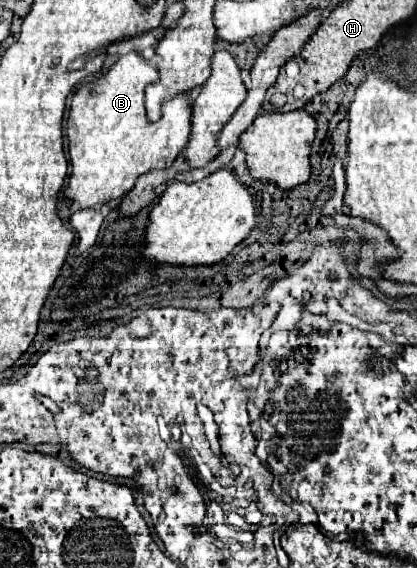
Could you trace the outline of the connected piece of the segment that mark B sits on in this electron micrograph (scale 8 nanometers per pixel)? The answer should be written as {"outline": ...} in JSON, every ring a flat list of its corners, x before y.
{"outline":[[133,50,119,56,107,74,77,88,67,120,71,160,71,178,63,192,67,200,79,204,81,208,93,208,107,204,109,200,119,200,135,186,141,174,173,164,189,142,191,106,187,104,187,94,175,96,163,104,161,120,149,124,143,90,147,84,157,80,159,74,155,66]]}

